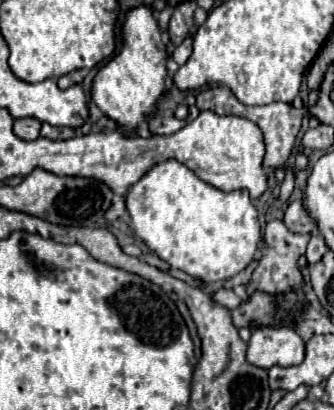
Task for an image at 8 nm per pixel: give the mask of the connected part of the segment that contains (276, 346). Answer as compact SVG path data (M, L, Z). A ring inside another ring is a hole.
M258 328L248 342L248 362L258 368L272 366L298 366L304 360L304 340L292 328Z

